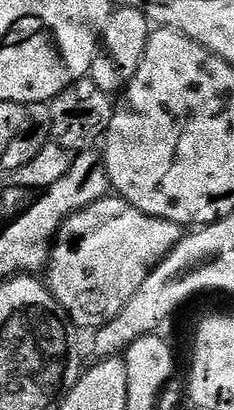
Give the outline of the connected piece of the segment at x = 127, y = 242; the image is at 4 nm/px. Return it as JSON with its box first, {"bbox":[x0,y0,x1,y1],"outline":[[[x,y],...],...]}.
{"bbox":[46,196,176,326],"outline":[[[106,196],[88,206],[61,226],[52,243],[46,286],[55,305],[80,326],[105,326],[126,308],[130,296],[142,288],[142,280],[176,245],[176,234],[174,223],[146,216],[119,196]]]}

